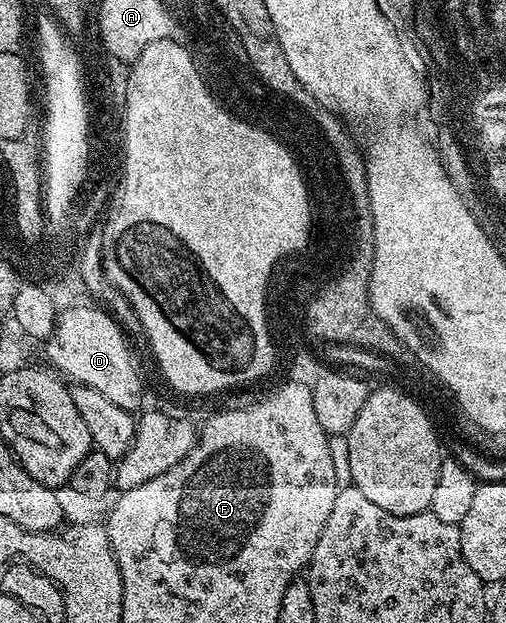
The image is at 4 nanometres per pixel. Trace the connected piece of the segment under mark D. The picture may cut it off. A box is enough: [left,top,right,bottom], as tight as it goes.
[45,304,143,411]

